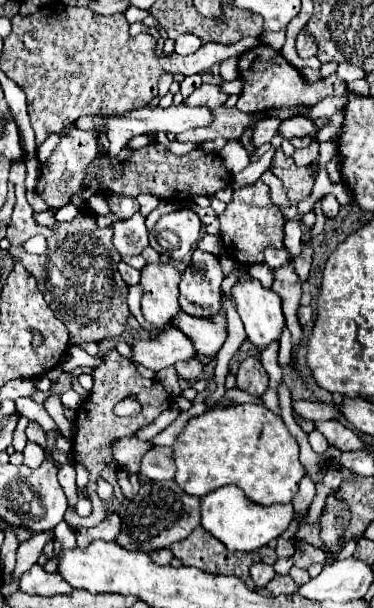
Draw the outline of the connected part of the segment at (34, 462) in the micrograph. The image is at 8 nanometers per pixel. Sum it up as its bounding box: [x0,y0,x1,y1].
[23,441,45,467]

